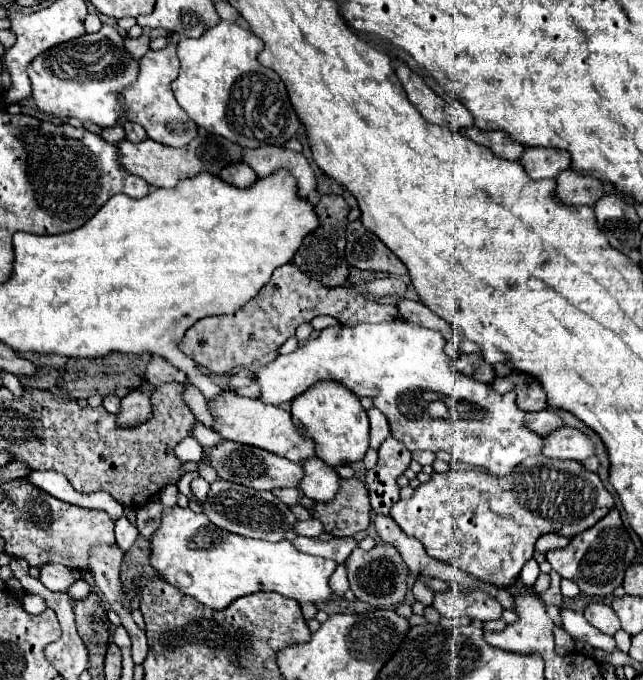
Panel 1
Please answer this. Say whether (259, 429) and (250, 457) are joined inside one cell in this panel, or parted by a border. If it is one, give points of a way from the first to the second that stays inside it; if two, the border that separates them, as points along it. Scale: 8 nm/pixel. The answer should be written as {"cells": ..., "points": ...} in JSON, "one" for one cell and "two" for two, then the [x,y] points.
{"cells":"two","points":[[224,439],[262,448],[267,450],[267,452],[277,454],[277,456],[288,458],[291,462],[301,463]]}

